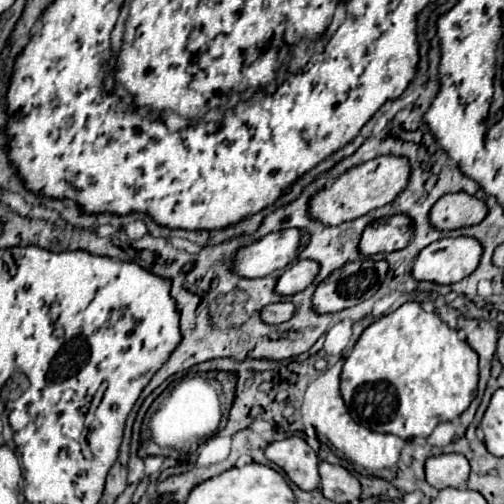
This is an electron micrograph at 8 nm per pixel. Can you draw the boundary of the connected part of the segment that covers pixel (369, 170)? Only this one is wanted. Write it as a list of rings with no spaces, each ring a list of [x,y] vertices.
[[[379,156],[375,160],[349,168],[329,188],[321,188],[317,194],[313,194],[309,198],[309,216],[325,226],[337,226],[355,220],[375,208],[393,202],[393,198],[397,198],[397,194],[405,190],[407,180],[409,180],[409,166],[405,166],[405,158]]]

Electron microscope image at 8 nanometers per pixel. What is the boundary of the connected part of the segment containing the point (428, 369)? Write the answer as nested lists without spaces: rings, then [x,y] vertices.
[[[405,302],[363,330],[357,344],[345,358],[341,370],[341,396],[357,424],[373,432],[413,440],[415,436],[427,438],[437,424],[459,418],[469,408],[473,394],[477,392],[477,380],[477,352],[465,340],[459,340],[457,332],[451,330],[437,312],[423,308],[421,302]]]

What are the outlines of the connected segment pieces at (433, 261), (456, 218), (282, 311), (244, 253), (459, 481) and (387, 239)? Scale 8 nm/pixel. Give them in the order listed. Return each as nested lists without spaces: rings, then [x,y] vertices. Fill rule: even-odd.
[[[441,238],[425,246],[415,258],[411,276],[437,284],[455,284],[469,276],[481,260],[481,244],[475,238]]]
[[[465,192],[441,196],[429,210],[429,222],[437,230],[457,230],[465,226],[475,226],[485,218],[485,202],[469,196]]]
[[[277,302],[277,304],[267,304],[265,308],[261,308],[261,320],[267,324],[281,324],[285,320],[289,320],[295,312],[295,306],[291,302]]]
[[[287,228],[239,248],[233,258],[233,272],[245,278],[259,278],[275,272],[275,268],[283,270],[299,252],[299,236],[301,230]]]
[[[441,454],[433,456],[425,464],[427,482],[437,490],[447,486],[463,486],[469,480],[469,462],[461,454]]]
[[[403,214],[387,216],[381,220],[375,220],[363,230],[361,242],[359,242],[359,252],[363,256],[373,256],[373,254],[387,254],[395,252],[407,246],[413,230],[409,230],[409,218]]]

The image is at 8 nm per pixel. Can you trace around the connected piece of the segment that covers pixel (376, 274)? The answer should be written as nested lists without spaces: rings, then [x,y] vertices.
[[[359,258],[355,262],[349,262],[337,270],[333,270],[323,282],[317,284],[313,294],[313,310],[317,314],[331,314],[345,308],[351,308],[359,304],[361,300],[371,296],[371,288],[379,286],[385,280],[387,274],[387,262],[385,260],[371,260],[371,258]]]

